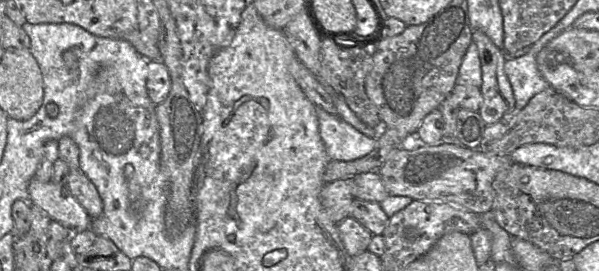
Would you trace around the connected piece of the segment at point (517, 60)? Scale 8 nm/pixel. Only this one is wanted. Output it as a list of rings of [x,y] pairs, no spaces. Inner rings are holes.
[[[528,52],[523,56],[508,57],[504,64],[505,74],[512,86],[515,108],[522,110],[532,97],[549,85],[537,66],[537,54]]]

